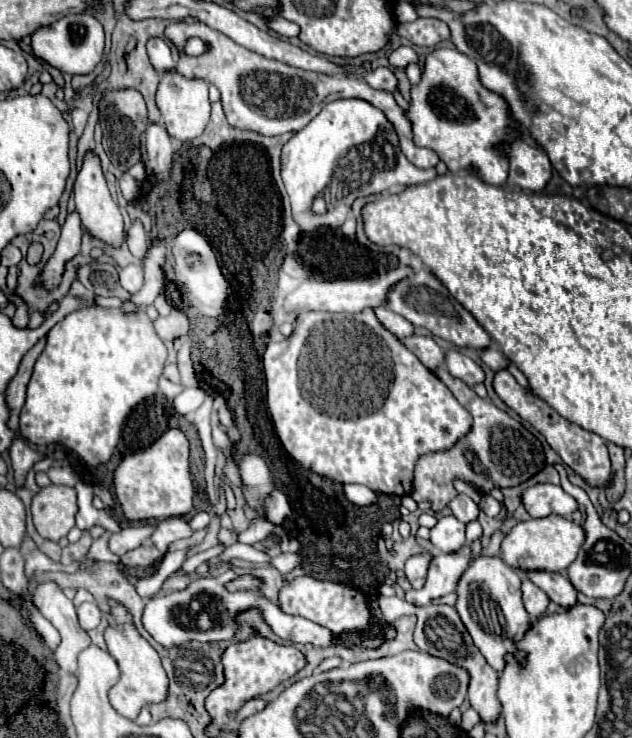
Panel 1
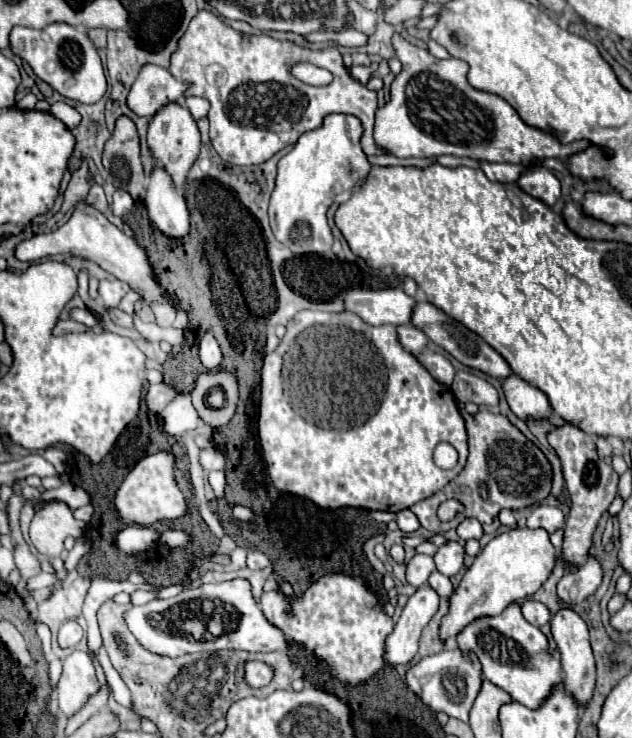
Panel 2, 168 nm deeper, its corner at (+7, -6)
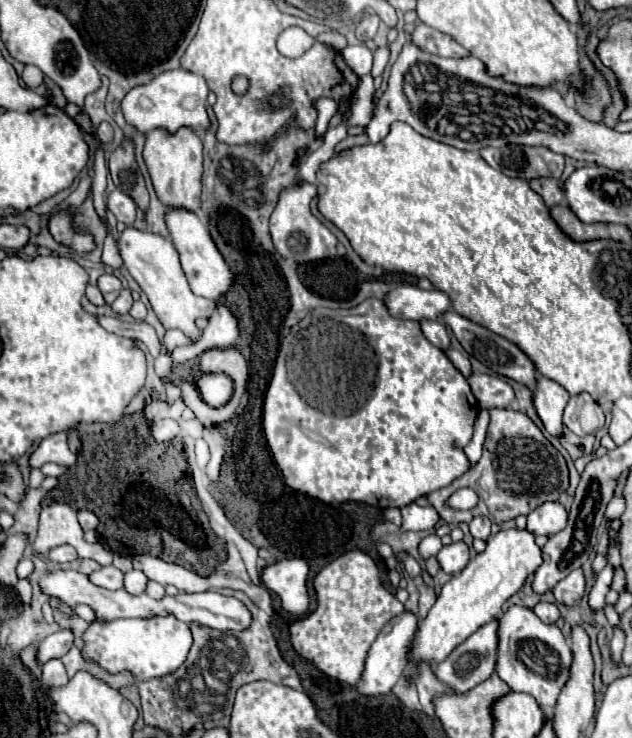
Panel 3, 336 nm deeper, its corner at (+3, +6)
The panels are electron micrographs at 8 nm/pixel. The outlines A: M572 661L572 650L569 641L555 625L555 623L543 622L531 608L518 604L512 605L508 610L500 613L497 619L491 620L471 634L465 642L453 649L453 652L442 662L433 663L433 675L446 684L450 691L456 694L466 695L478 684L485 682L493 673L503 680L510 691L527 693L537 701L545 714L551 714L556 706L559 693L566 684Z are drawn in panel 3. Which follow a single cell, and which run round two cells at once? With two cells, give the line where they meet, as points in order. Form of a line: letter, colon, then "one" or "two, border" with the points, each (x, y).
A: two, border (497, 619), (496, 646), (494, 672)

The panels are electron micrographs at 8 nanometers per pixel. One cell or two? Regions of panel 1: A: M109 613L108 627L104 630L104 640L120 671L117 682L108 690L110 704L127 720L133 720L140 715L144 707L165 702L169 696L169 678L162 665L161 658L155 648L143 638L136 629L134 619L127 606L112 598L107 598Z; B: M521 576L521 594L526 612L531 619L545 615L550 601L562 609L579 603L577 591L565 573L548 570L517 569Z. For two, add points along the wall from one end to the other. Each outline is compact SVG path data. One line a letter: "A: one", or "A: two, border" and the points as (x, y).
A: one
B: two, border (521, 577), (527, 577), (535, 583), (551, 600)

